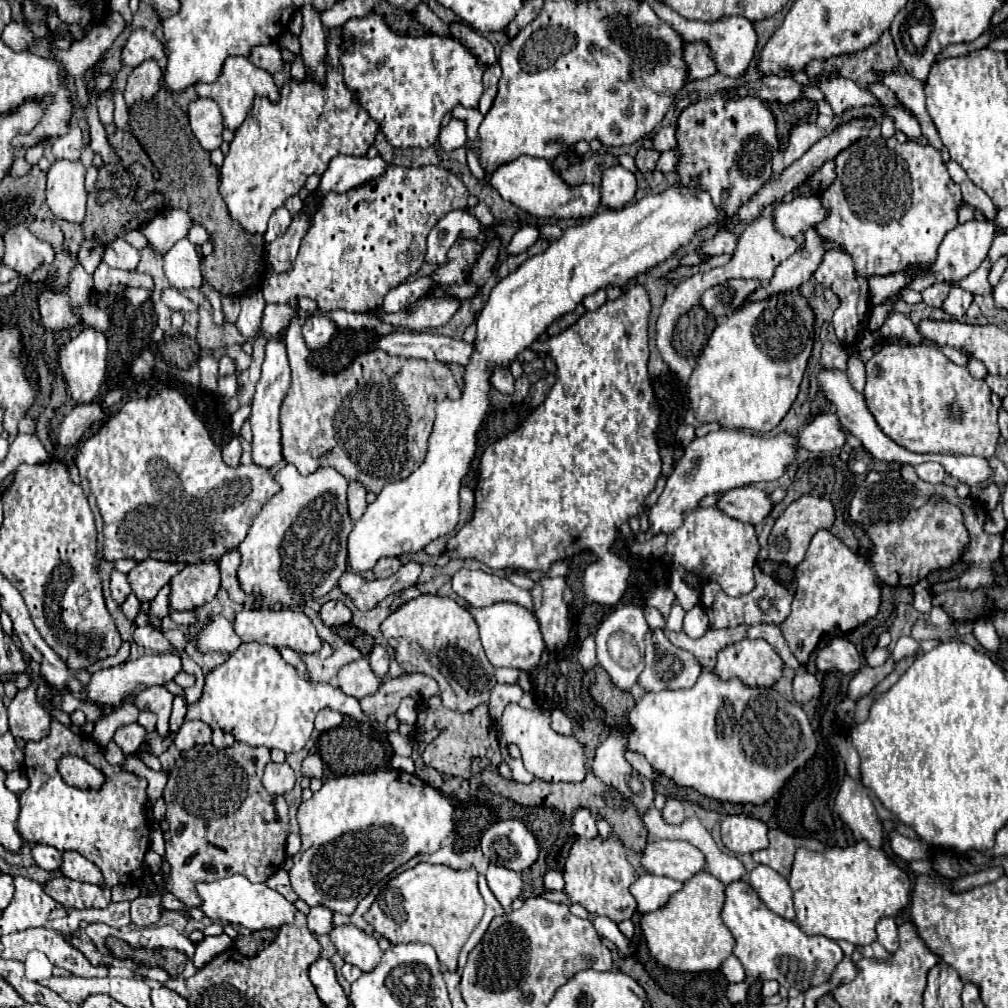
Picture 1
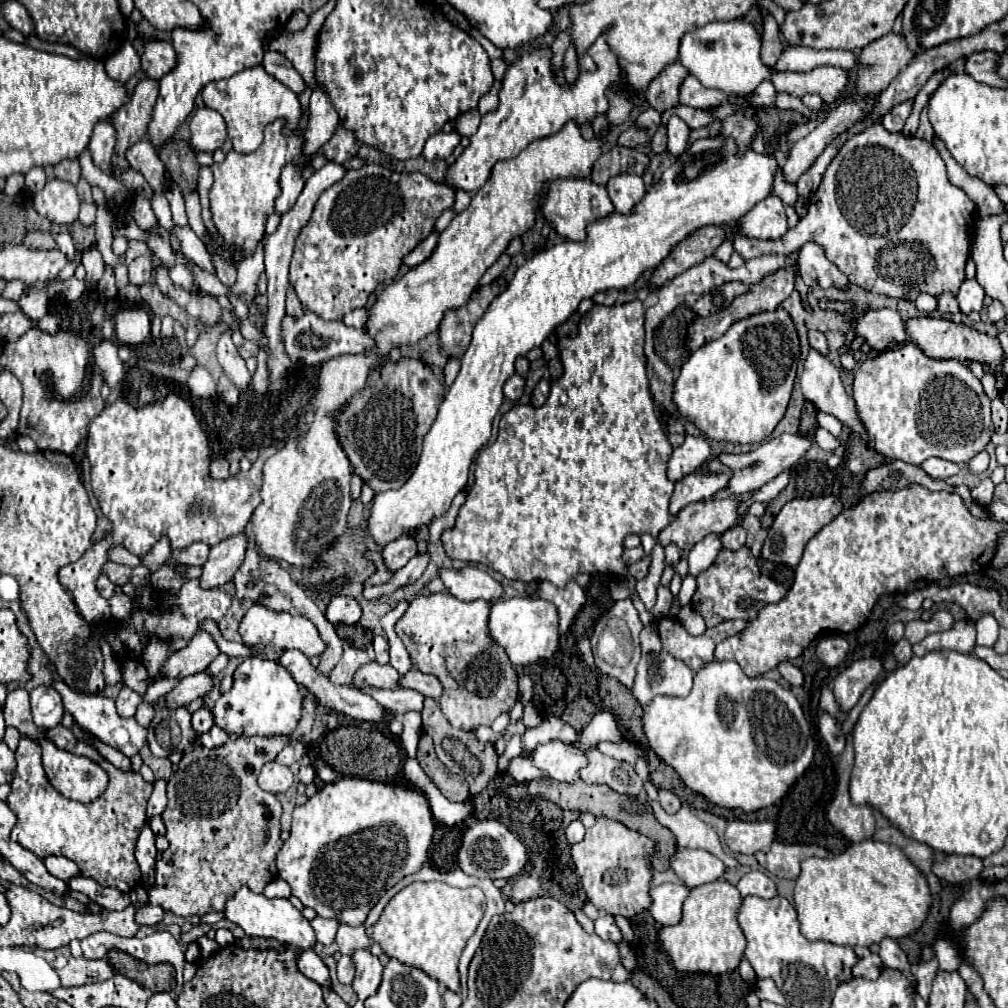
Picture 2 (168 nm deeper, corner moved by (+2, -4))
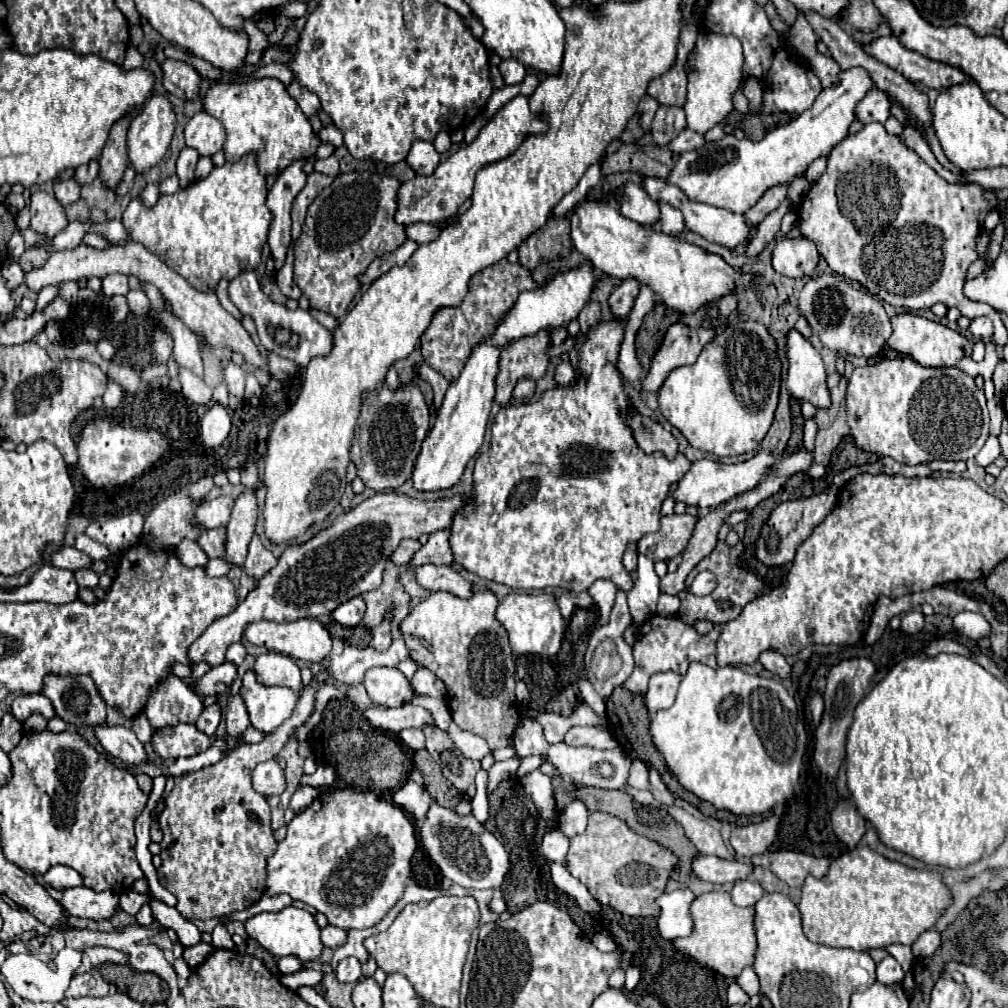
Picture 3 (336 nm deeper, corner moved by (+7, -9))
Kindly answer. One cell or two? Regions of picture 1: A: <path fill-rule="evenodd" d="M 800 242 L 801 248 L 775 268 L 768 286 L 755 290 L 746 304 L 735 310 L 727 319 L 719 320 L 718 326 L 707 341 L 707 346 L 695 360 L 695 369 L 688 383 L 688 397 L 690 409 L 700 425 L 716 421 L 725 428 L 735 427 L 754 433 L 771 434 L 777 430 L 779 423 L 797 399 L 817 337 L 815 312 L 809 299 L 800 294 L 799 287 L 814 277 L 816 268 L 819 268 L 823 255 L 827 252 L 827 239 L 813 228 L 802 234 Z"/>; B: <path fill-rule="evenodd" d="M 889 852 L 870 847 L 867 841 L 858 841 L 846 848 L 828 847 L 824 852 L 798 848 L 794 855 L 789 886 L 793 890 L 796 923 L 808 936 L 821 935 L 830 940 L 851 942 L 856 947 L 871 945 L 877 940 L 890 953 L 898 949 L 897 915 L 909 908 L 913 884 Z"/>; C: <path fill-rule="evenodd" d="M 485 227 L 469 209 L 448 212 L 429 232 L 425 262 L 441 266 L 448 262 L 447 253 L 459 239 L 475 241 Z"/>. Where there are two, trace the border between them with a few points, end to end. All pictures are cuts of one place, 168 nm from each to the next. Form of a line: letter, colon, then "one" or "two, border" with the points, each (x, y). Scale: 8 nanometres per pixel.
A: two, border (798, 289), (795, 288), (762, 299), (749, 301)
B: two, border (896, 918), (893, 916), (882, 916), (876, 922), (876, 939)
C: one

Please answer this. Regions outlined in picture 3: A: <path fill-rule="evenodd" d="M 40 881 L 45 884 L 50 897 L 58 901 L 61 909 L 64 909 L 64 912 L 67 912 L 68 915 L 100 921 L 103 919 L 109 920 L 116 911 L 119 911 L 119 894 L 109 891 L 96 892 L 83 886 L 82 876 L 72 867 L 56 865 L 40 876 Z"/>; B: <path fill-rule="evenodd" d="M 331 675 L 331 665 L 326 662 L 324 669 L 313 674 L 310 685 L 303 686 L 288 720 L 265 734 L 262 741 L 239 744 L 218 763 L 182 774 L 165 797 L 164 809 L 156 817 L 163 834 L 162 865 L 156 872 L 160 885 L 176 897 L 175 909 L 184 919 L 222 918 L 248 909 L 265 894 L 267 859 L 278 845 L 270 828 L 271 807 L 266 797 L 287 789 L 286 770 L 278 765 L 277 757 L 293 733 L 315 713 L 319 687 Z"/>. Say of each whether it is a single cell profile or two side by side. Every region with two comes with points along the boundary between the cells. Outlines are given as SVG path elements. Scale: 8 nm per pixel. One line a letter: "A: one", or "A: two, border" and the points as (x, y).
A: two, border (45, 884), (47, 883), (55, 888), (82, 886)
B: two, border (276, 758), (263, 760), (250, 774), (252, 787), (265, 797)

